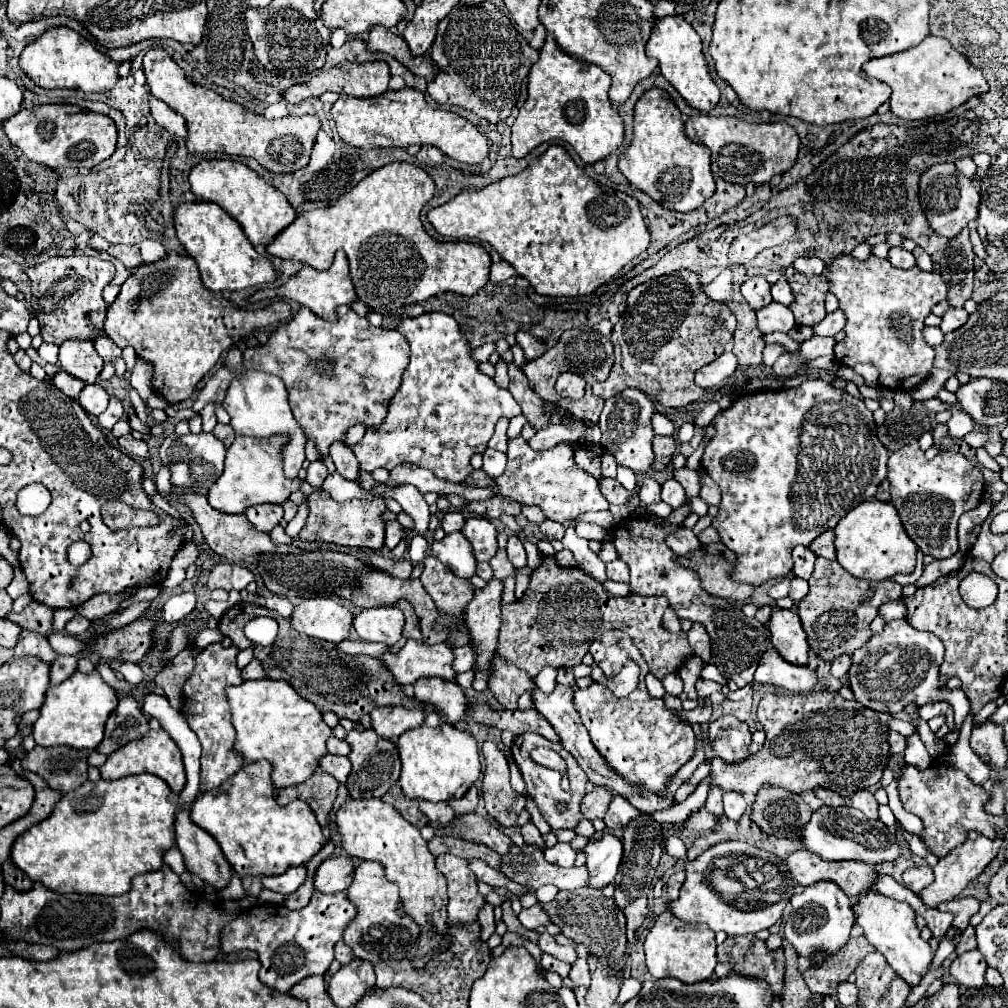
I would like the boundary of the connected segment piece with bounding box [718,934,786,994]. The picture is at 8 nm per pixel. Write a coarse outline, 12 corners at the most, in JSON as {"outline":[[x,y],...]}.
{"outline":[[752,934],[728,938],[718,960],[736,974],[762,974],[782,994],[784,950],[766,950]]}

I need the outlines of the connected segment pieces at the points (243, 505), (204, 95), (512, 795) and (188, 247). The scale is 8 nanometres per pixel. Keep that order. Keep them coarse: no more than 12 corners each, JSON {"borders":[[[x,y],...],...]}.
{"borders":[[[238,436],[208,490],[240,514],[282,504],[302,480],[282,472],[288,436]],[[162,48],[152,96],[184,116],[190,154],[248,156],[276,174],[308,164],[316,116],[266,120],[190,84]],[[484,742],[482,798],[496,826],[514,830],[526,800],[512,790],[508,762]],[[214,202],[174,208],[180,244],[208,290],[278,274]]]}

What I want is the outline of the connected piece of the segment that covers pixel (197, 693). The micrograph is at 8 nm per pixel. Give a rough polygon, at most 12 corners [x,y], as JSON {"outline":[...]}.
{"outline":[[210,644],[184,684],[184,718],[202,742],[200,792],[242,766],[224,696],[238,648]]}

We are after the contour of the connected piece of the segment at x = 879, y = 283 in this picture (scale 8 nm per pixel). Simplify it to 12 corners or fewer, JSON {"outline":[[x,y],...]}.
{"outline":[[840,254],[842,366],[874,364],[896,392],[934,368],[922,328],[942,276]]}

